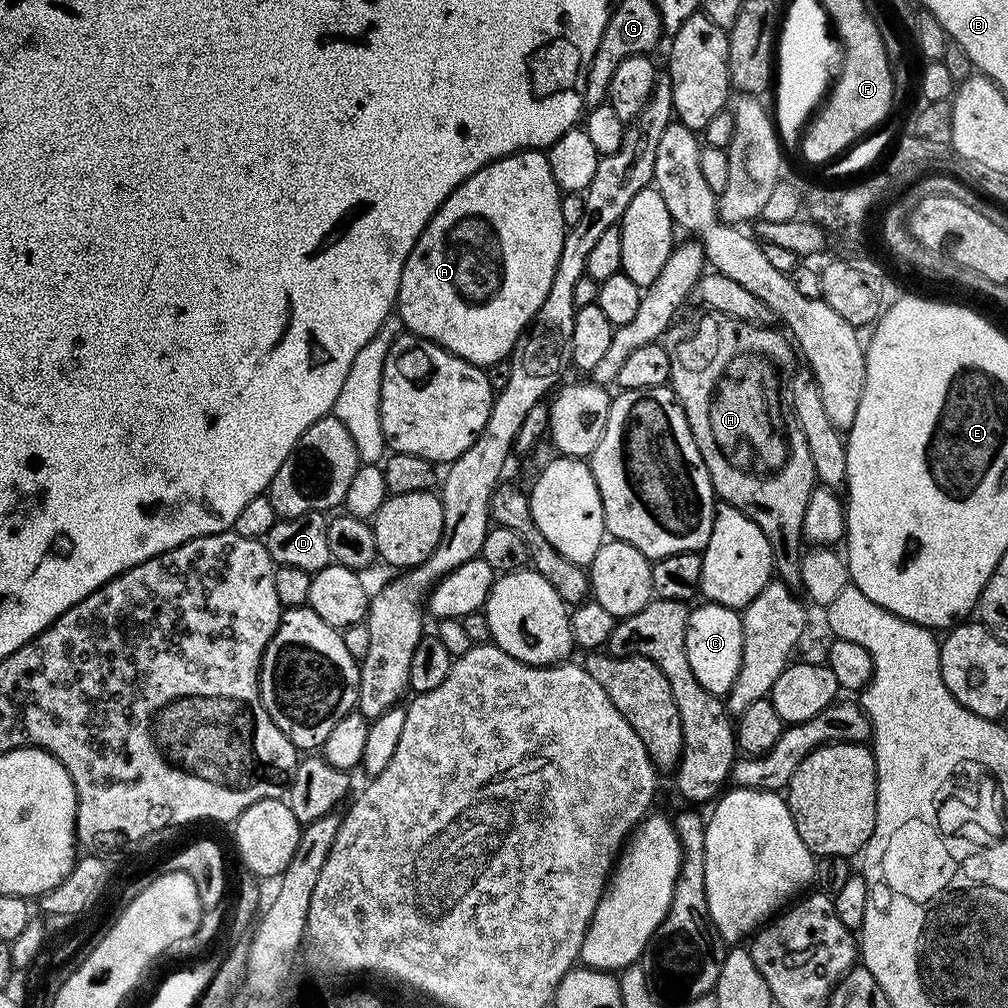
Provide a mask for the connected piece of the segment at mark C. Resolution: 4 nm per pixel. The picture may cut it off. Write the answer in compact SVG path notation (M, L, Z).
M700 602L695 607L688 613L686 626L686 658L690 658L690 670L694 670L694 678L698 678L706 690L715 696L727 697L742 666L741 613L711 602Z

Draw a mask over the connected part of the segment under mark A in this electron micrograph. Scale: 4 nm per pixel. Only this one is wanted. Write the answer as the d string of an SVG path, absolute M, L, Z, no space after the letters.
M540 150L516 152L513 156L504 156L501 160L490 162L470 178L466 178L466 182L457 186L450 194L450 198L446 198L446 202L442 202L442 206L433 214L428 225L422 230L414 250L410 250L410 254L406 258L395 307L401 325L411 335L421 336L430 342L440 344L448 352L454 353L458 358L471 364L487 366L496 364L500 360L508 360L522 330L534 318L538 306L542 306L542 302L546 302L546 294L550 294L550 282L554 282L554 270L558 266L558 254L562 254L562 242L566 231L560 209L561 195L559 186L554 182L554 174L550 174L548 157Z

